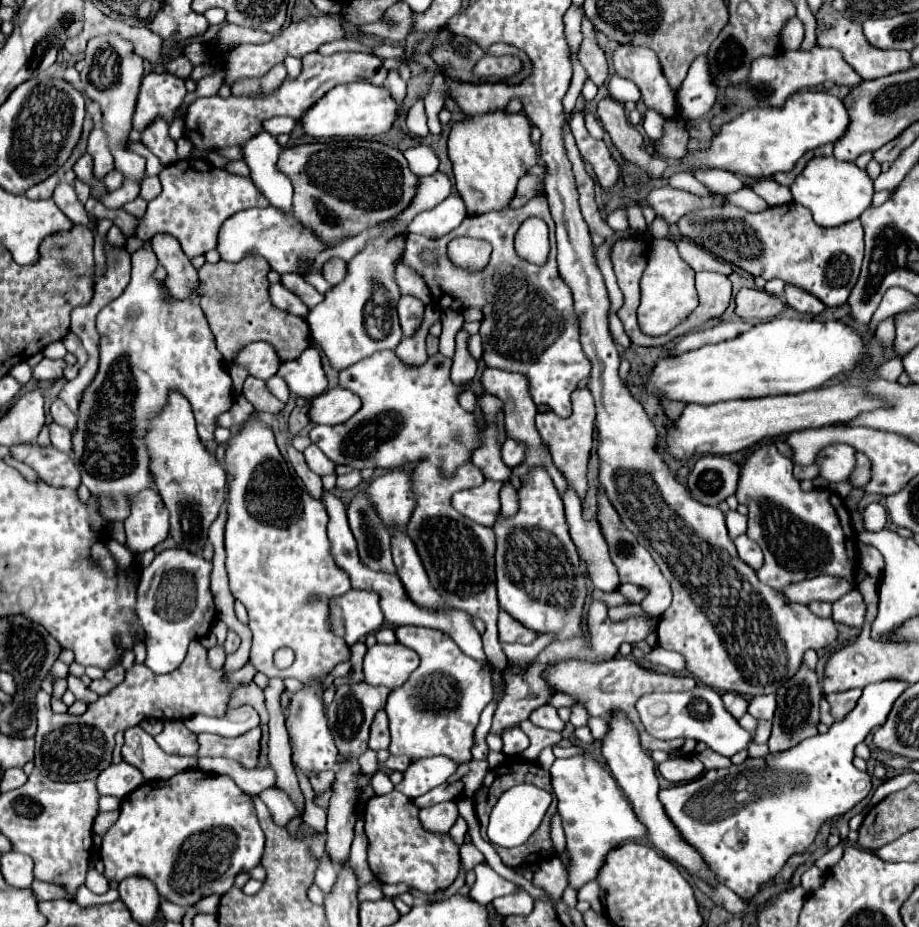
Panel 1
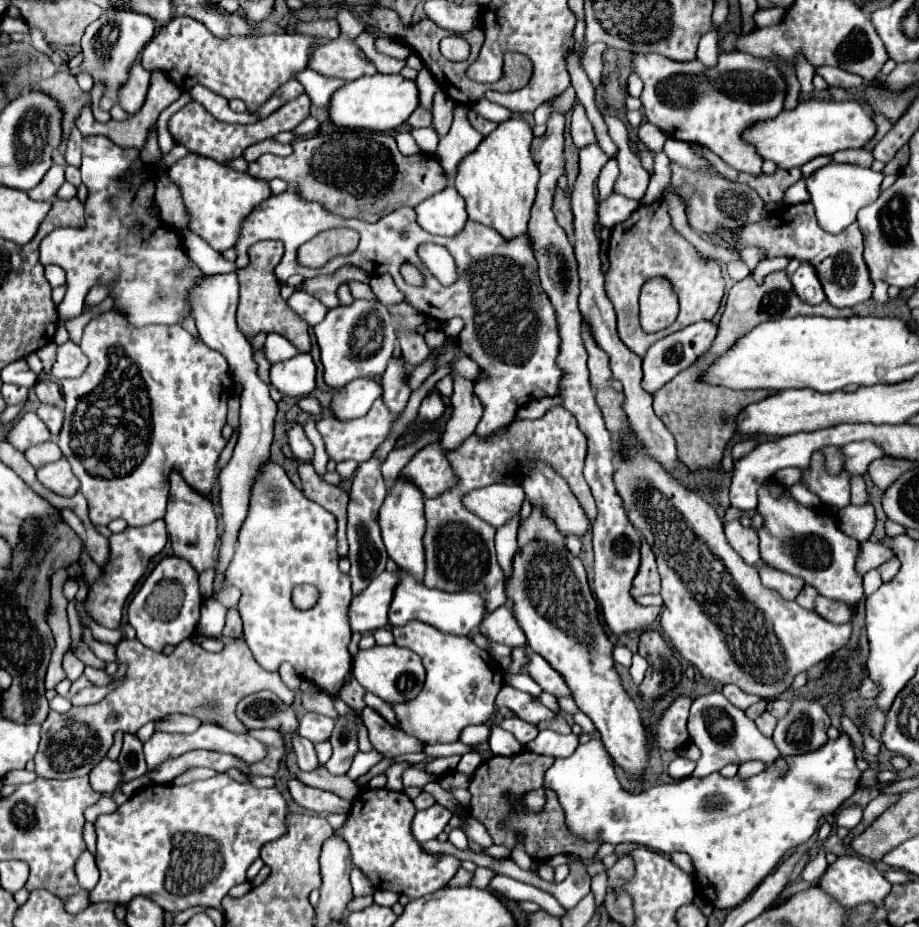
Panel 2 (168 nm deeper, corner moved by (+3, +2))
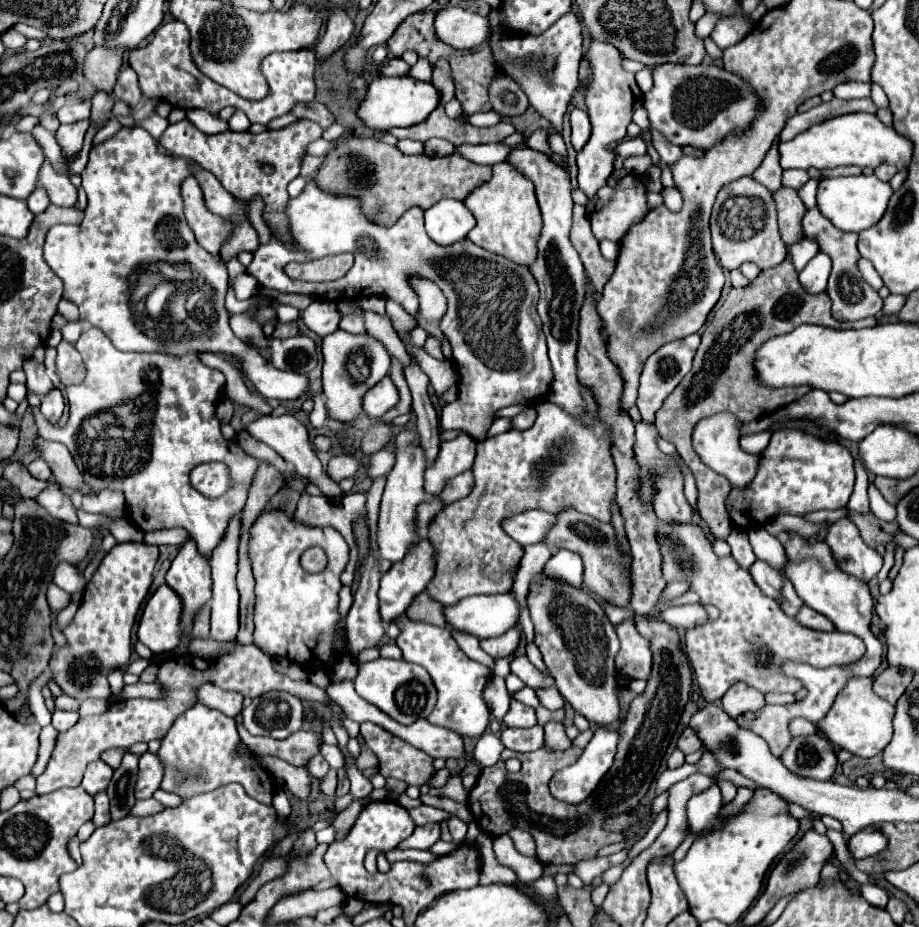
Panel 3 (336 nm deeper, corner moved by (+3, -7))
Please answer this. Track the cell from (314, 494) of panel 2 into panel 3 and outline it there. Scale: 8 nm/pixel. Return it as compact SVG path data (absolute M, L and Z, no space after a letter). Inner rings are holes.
M348 492L342 496L340 506L338 502L326 498L326 496L312 496L312 494L302 494L298 500L296 508L296 518L304 524L310 526L332 526L340 530L344 540L350 546L350 562L346 564L340 580L342 584L352 584L356 564L358 564L358 546L352 534L352 522L364 514L366 508L366 494L362 492Z

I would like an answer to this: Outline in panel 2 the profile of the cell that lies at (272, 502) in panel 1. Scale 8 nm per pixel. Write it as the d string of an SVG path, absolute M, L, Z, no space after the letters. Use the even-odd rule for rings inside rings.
M272 461L264 467L262 475L254 483L250 513L238 533L236 553L226 571L226 581L242 591L238 609L244 621L244 637L258 663L268 671L278 671L280 663L288 661L302 679L312 681L328 695L336 695L344 677L352 669L352 655L348 653L352 635L348 623L348 607L352 601L352 591L350 577L338 569L336 519L324 507L318 507L318 503L306 499L302 491L292 485L284 469ZM306 583L314 585L320 597L312 609L300 611L294 609L292 589Z

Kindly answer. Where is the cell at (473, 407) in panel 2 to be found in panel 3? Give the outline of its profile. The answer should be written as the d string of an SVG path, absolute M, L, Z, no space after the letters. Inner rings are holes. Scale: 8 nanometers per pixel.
M460 432L458 438L450 442L442 442L436 462L426 468L426 476L424 476L426 494L430 496L440 494L446 480L454 478L464 470L470 470L476 454L474 448L476 448L476 442L466 432Z

